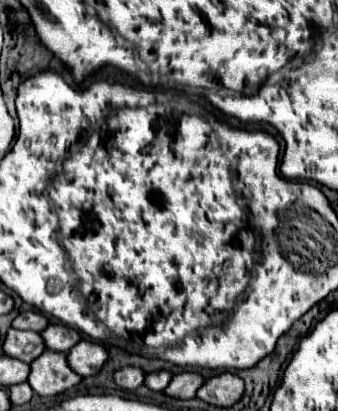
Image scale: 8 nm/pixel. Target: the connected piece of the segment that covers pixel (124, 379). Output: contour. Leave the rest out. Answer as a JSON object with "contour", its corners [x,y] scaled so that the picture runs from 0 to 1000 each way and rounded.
{"contour":[[[367,891],[337,905],[337,929],[367,949],[402,949],[426,934],[426,905],[402,891]]]}

